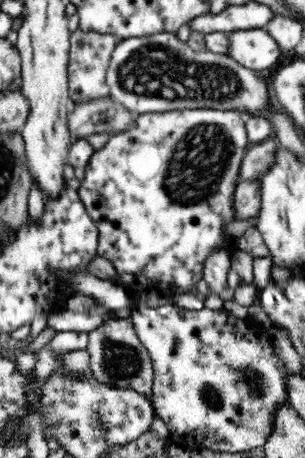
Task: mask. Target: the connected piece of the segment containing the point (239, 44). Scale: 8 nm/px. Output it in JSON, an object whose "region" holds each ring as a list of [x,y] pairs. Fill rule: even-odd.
{"region":[[[266,29],[236,30],[226,35],[229,58],[258,73],[274,68],[283,53]]]}

